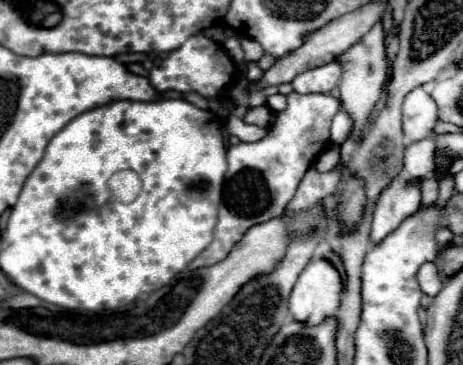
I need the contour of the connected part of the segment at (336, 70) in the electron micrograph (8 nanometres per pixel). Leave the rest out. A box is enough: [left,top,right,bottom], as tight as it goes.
[291,61,341,93]

